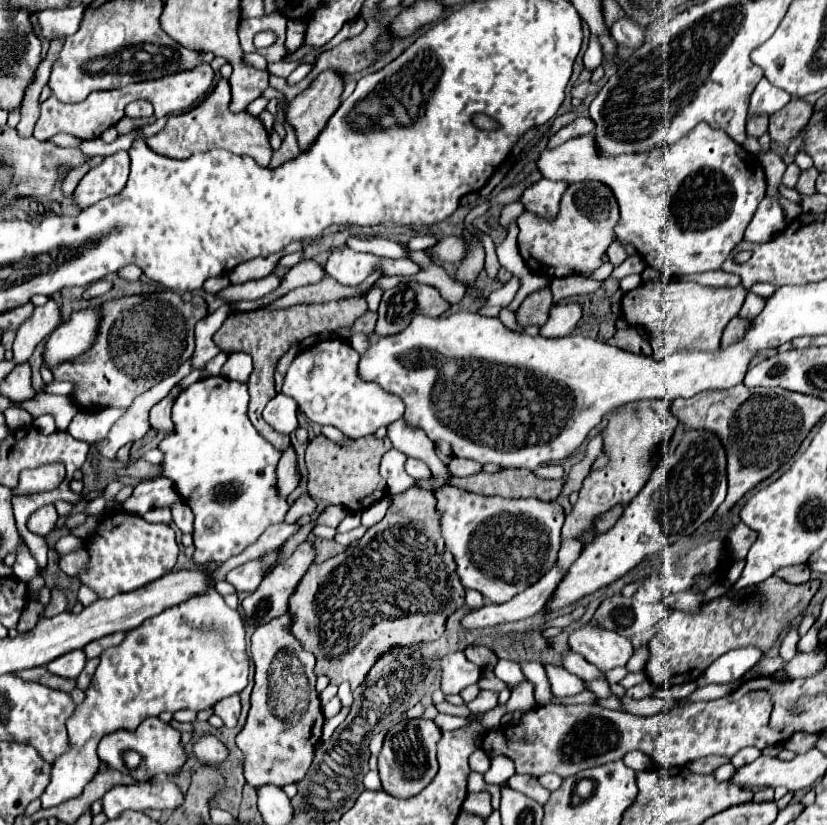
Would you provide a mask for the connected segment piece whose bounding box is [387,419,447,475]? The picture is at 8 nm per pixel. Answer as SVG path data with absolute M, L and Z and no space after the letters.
M405 419L391 423L387 429L387 437L391 439L395 449L405 453L407 457L417 457L425 461L433 475L447 475L447 465L439 461L439 457L433 451L433 441L427 439L425 433L421 433L417 427L411 427Z

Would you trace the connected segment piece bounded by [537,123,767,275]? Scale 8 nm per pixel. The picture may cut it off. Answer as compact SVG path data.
M699 123L673 145L655 147L647 153L615 157L599 155L595 135L587 133L583 137L569 139L555 149L545 149L537 161L537 169L551 181L601 181L609 185L621 207L621 219L615 225L617 239L631 243L647 267L665 275L691 275L721 269L735 245L741 243L743 233L757 205L765 197L767 187L759 157L747 153L741 145L733 143L725 131L713 129L707 123Z

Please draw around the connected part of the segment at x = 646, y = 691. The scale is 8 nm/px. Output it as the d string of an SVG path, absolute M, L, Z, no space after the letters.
M643 681L641 685L627 689L627 691L625 691L625 695L627 695L627 697L631 697L631 699L645 699L645 697L651 697L651 695L653 695L653 691L655 691L655 687L651 687L651 683Z

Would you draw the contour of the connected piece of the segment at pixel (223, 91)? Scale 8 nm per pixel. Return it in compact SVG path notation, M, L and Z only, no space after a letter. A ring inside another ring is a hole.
M219 79L215 89L193 109L181 113L181 115L169 115L163 131L159 135L147 137L147 145L165 157L171 159L187 159L193 153L209 151L209 149L227 149L235 155L249 155L253 157L261 167L267 167L273 155L273 149L269 145L269 135L259 121L259 117L249 115L247 111L243 113L231 113L229 111L229 101L231 101L231 89L227 79Z

